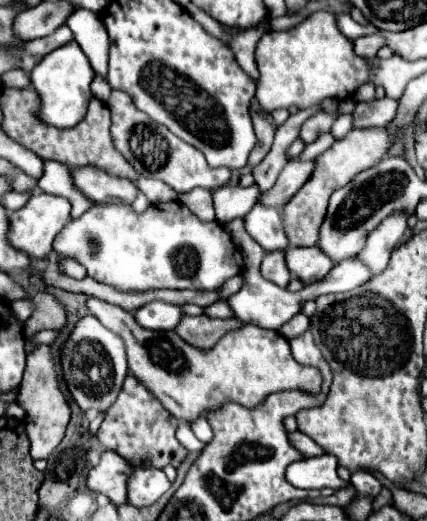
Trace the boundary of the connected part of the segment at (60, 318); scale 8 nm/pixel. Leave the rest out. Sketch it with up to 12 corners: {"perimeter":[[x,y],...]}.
{"perimeter":[[36,292],[36,314],[26,320],[26,340],[40,330],[66,326],[66,308]]}

